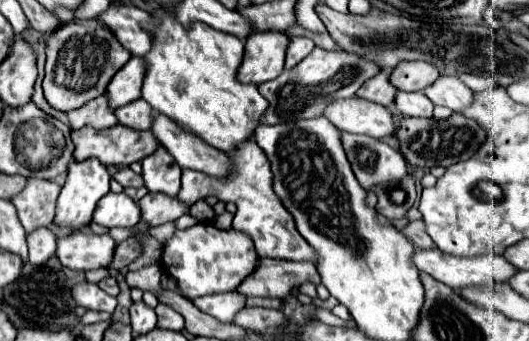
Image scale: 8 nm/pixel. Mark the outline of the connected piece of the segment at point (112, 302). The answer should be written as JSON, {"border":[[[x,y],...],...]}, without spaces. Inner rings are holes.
{"border":[[[89,281],[77,283],[71,289],[71,295],[73,295],[73,301],[79,307],[85,307],[85,309],[91,309],[91,311],[113,313],[115,307],[117,307],[117,299],[115,297],[107,295],[103,289],[99,289],[95,283],[89,283]]]}

